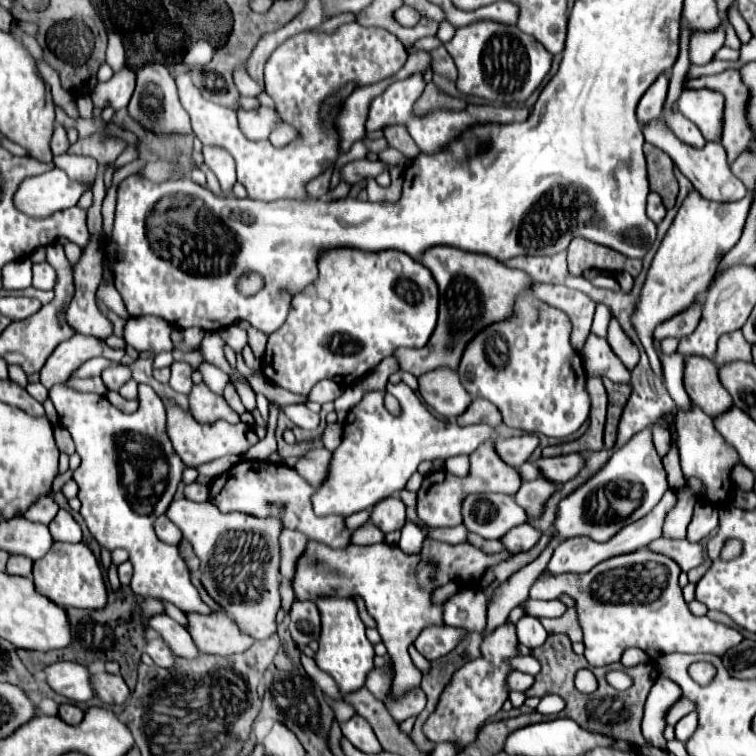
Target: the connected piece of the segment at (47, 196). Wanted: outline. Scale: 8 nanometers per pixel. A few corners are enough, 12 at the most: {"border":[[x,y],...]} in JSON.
{"border":[[62,169],[24,179],[16,207],[46,217],[74,207],[92,183]]}

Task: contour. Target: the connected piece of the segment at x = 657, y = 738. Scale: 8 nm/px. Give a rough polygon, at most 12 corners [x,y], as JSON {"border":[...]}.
{"border":[[660,675],[646,699],[642,733],[666,749],[668,709],[680,687]]}

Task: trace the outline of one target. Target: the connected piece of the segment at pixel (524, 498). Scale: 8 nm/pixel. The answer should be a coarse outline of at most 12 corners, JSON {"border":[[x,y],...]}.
{"border":[[548,479],[520,485],[516,503],[528,517],[538,517],[546,499],[556,491]]}

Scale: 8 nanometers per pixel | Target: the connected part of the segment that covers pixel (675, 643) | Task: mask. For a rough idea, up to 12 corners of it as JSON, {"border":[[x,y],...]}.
{"border":[[648,547],[532,599],[576,601],[592,667],[624,649],[724,655],[736,629],[694,617],[680,567]]}

